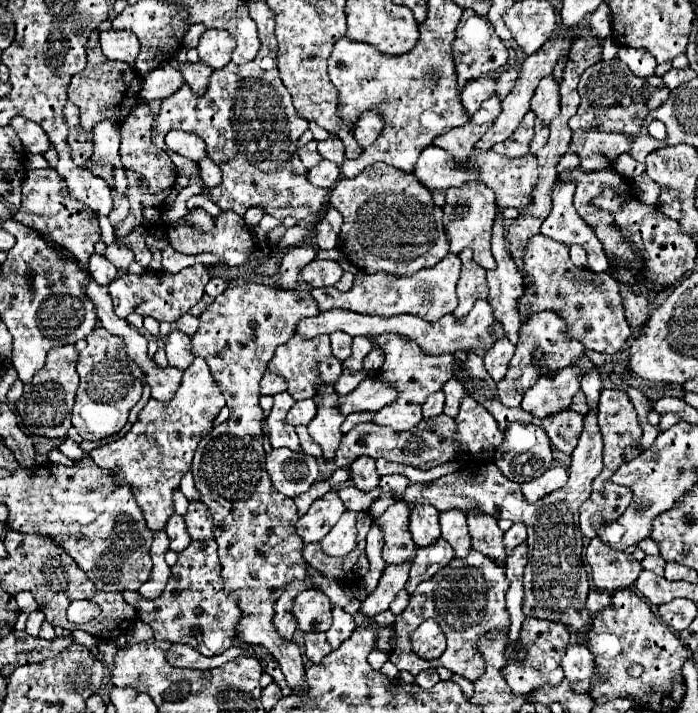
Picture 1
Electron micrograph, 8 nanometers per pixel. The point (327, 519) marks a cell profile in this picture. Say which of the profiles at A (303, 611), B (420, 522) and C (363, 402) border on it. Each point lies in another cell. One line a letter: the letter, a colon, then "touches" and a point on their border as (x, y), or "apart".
A: apart
B: apart
C: apart

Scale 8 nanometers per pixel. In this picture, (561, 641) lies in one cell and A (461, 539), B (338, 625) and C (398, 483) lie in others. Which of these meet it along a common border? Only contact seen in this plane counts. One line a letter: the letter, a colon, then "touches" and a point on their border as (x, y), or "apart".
A: apart
B: apart
C: apart

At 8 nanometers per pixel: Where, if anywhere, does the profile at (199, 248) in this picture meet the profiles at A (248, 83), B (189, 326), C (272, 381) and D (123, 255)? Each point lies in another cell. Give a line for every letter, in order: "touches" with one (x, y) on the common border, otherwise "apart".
A: touches (233, 211)
B: apart
C: apart
D: apart

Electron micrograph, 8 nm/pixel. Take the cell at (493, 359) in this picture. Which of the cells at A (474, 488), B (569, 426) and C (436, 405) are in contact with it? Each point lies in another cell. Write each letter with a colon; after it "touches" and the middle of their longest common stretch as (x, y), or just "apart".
A: apart
B: apart
C: apart

